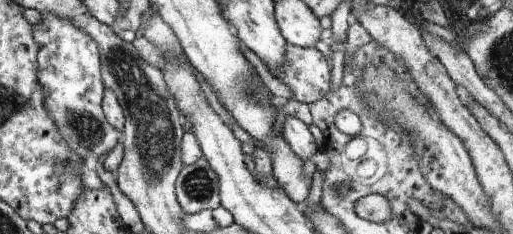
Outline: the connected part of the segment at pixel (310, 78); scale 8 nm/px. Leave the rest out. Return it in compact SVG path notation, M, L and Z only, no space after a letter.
M288 44L288 60L279 78L293 92L292 100L309 106L322 99L331 87L331 69L316 47L301 49Z

